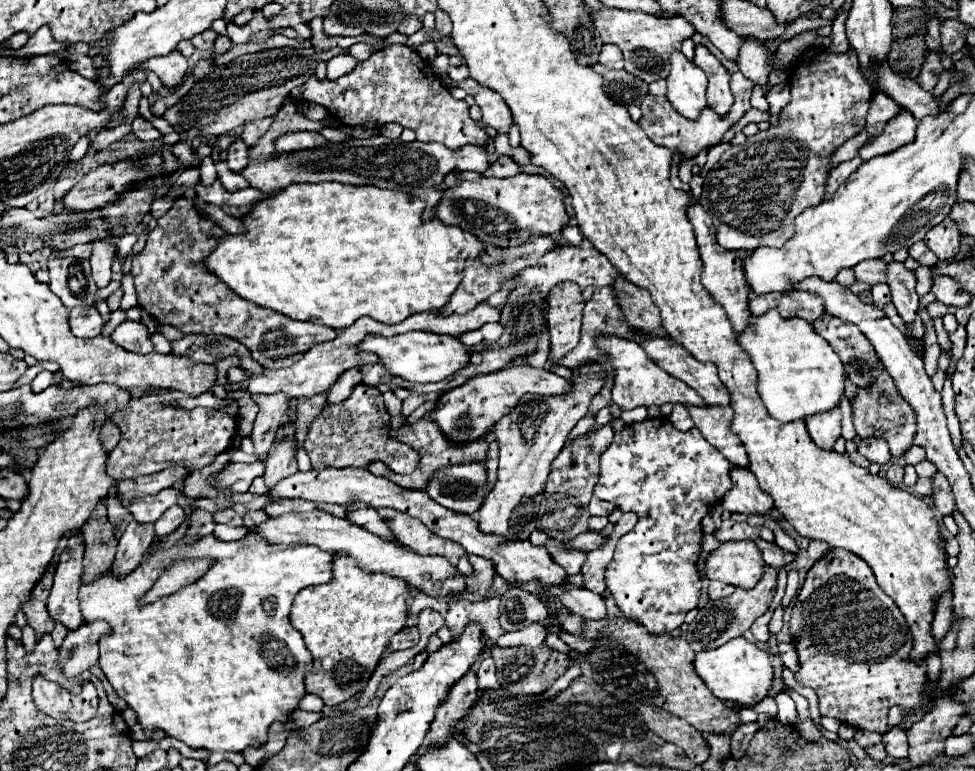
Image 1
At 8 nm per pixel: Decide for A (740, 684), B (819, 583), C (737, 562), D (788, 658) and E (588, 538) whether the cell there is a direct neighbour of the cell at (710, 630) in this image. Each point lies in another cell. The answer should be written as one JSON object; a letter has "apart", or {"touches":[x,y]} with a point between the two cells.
{"A":{"touches":[720,645]},"B":"apart","C":{"touches":[756,584]},"D":"apart","E":"apart"}

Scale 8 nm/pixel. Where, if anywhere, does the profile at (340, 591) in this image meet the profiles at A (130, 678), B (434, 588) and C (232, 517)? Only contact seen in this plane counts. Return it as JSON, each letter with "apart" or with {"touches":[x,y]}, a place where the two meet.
{"A":{"touches":[299,631]},"B":{"touches":[375,571]},"C":"apart"}

